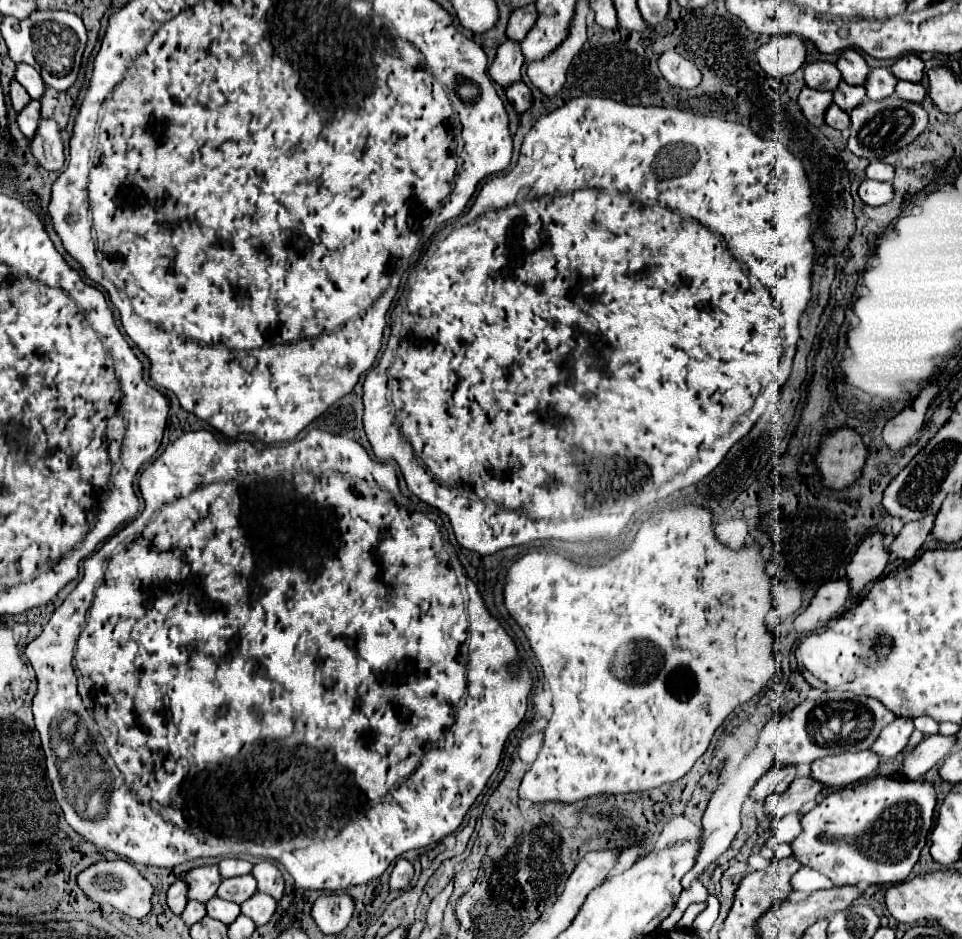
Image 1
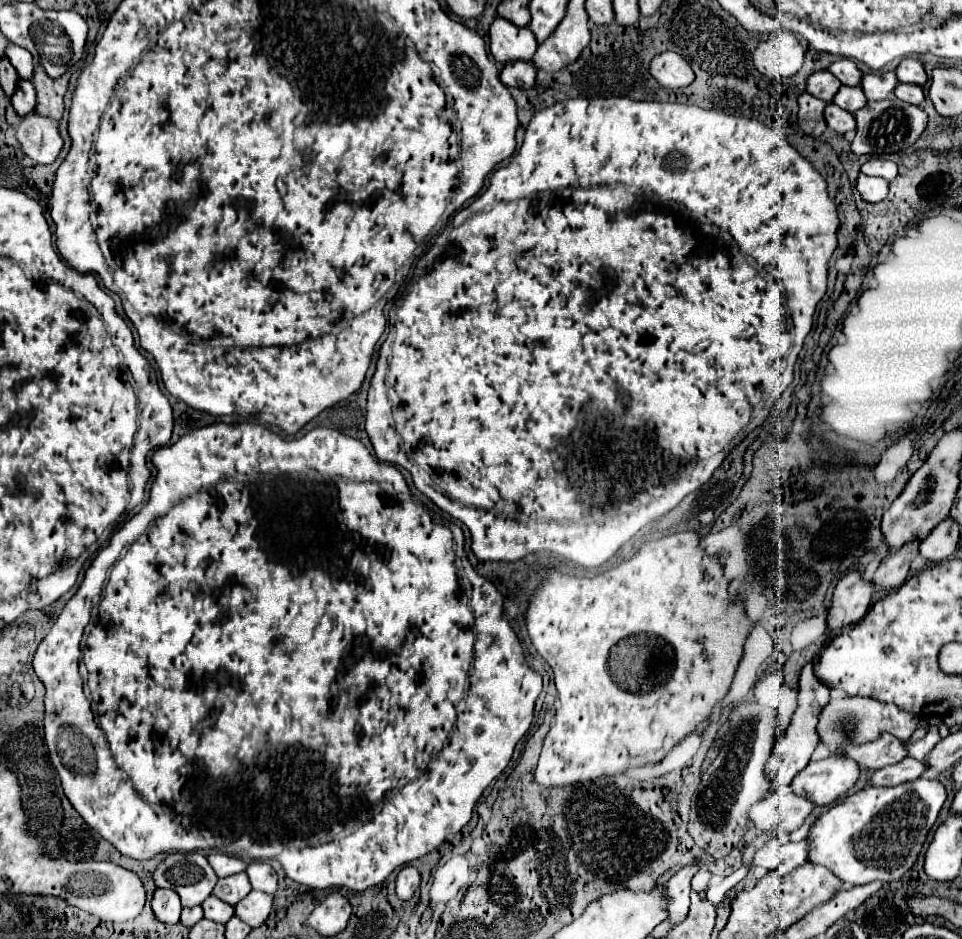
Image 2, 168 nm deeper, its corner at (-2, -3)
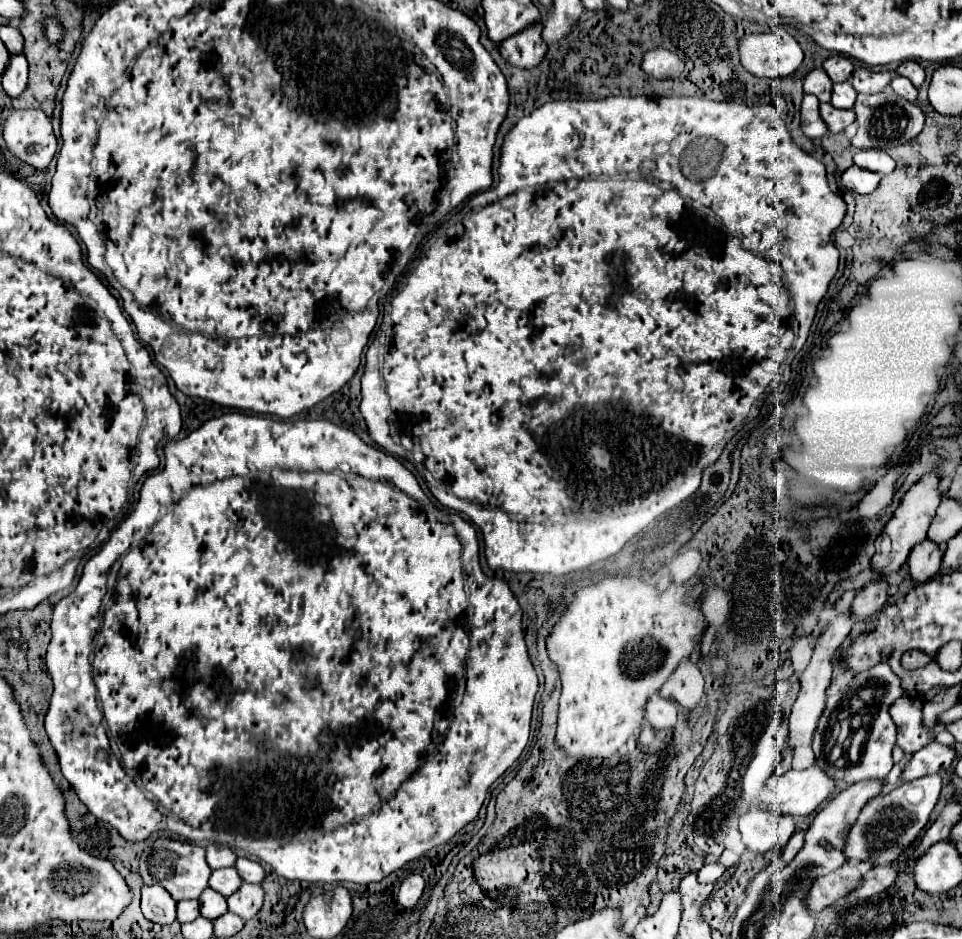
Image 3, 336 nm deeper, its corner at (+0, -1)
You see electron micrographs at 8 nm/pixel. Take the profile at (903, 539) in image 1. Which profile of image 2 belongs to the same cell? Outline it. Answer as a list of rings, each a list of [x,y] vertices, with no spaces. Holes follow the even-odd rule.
[[[912,541],[912,543],[906,543],[902,549],[892,551],[888,559],[874,573],[872,585],[876,585],[876,589],[886,591],[886,593],[900,587],[908,577],[910,563],[918,555],[918,545],[920,545],[918,541]]]

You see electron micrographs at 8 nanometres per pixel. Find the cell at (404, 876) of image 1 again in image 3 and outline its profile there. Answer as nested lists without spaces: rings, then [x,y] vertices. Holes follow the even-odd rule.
[[[408,875],[402,885],[400,885],[400,891],[398,891],[398,903],[406,909],[414,907],[420,899],[424,891],[424,879],[420,875]]]

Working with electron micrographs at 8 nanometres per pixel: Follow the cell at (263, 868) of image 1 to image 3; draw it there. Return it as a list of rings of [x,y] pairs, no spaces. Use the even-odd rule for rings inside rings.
[[[238,857],[238,859],[236,859],[236,869],[238,869],[240,877],[242,877],[246,883],[262,883],[264,877],[266,877],[264,867],[262,867],[258,861],[248,859],[248,857]]]

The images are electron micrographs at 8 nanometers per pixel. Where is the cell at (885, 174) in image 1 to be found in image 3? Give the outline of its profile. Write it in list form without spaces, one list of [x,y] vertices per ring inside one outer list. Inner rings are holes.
[[[882,149],[858,151],[854,155],[854,163],[858,167],[862,167],[862,169],[868,169],[868,171],[874,171],[874,173],[880,173],[880,175],[888,175],[896,167],[894,159],[886,151],[882,151]]]

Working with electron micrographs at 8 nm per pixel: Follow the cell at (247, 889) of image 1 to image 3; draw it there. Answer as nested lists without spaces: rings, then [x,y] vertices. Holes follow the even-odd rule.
[[[234,867],[216,869],[210,875],[210,887],[218,891],[222,897],[230,897],[232,893],[236,893],[240,889],[240,883],[242,883],[242,877]]]

